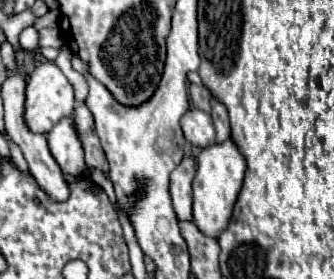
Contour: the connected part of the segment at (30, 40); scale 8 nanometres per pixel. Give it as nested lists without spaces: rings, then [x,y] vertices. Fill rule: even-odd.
[[[25,27],[19,35],[19,45],[23,51],[35,51],[37,45],[37,29],[35,27]]]

